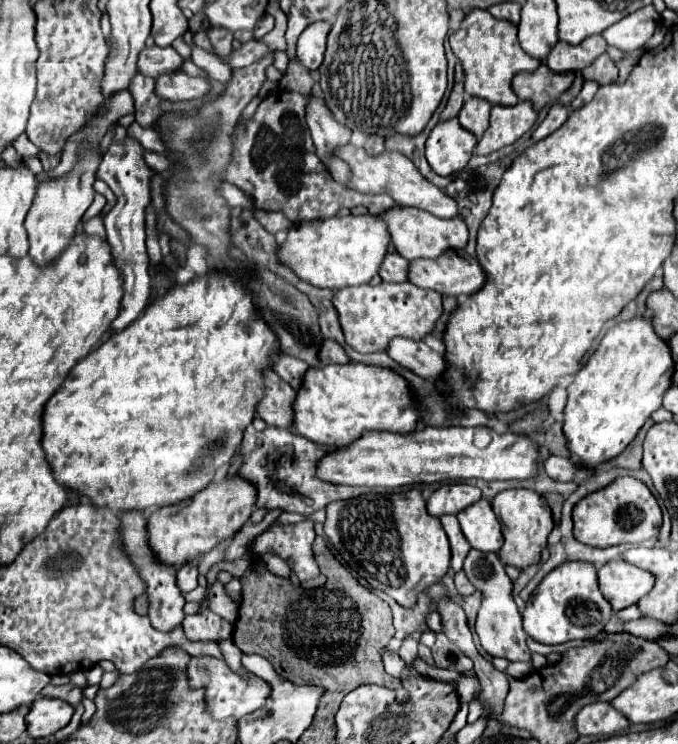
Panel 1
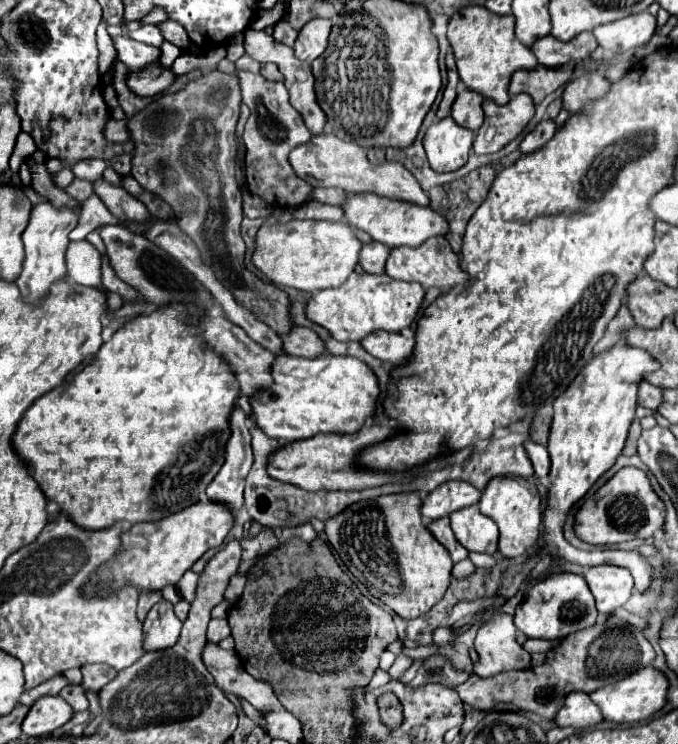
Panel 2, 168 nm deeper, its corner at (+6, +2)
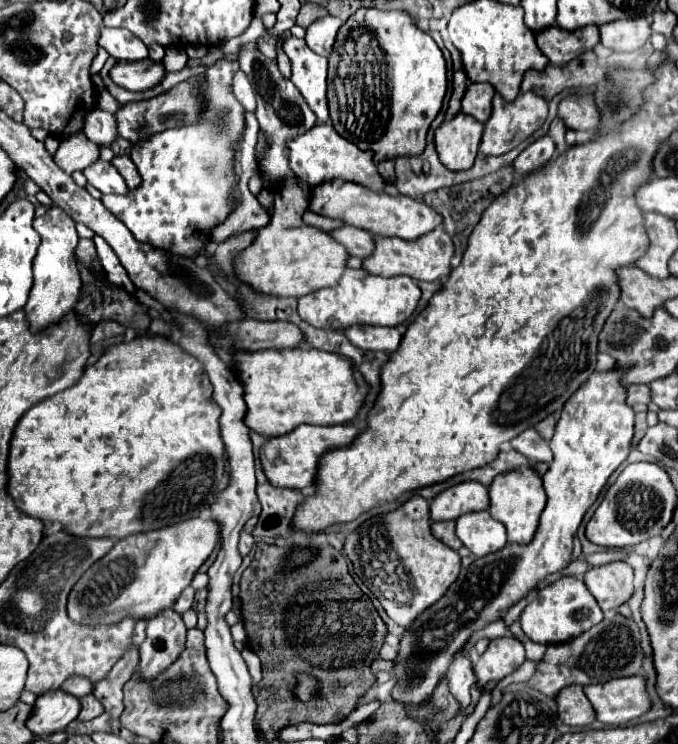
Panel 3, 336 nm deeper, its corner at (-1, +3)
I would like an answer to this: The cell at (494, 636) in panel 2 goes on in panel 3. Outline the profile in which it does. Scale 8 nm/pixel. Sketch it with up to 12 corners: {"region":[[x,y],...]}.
{"region":[[496,638],[474,664],[478,688],[500,682],[524,662],[524,646]]}

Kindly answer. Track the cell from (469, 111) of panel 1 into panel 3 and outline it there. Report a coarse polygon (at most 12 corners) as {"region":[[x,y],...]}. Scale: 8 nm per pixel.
{"region":[[470,82],[462,112],[486,122],[492,114],[494,86]]}

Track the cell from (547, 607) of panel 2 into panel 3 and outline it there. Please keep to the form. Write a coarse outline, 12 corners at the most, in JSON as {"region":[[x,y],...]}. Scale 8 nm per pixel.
{"region":[[562,576],[526,604],[538,644],[562,644],[602,620],[584,582]]}

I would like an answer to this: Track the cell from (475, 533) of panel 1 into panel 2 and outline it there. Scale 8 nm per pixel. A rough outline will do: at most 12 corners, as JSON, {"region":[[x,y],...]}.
{"region":[[477,505],[451,513],[467,551],[497,551],[497,525]]}

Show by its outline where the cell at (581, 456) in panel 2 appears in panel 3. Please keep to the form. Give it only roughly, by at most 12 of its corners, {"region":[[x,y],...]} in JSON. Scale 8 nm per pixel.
{"region":[[618,368],[568,398],[536,540],[462,568],[406,628],[390,694],[422,706],[474,632],[579,557],[630,452]]}

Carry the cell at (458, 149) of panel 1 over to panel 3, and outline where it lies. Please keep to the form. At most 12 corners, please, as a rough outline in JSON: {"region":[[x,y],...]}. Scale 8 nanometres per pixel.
{"region":[[464,112],[436,130],[440,162],[468,170],[484,126]]}

